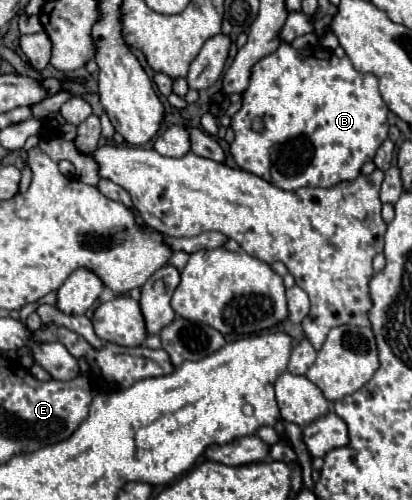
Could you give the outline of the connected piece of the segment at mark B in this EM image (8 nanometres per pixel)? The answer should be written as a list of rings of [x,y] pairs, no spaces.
[[[280,44],[280,48],[272,54],[272,56],[266,56],[264,60],[260,60],[254,68],[252,68],[252,80],[250,80],[250,86],[248,90],[244,92],[244,104],[242,108],[232,116],[232,130],[236,134],[234,142],[230,144],[230,152],[232,152],[232,158],[236,160],[236,164],[246,170],[246,172],[252,172],[268,182],[272,182],[274,186],[282,188],[282,190],[298,190],[302,186],[318,186],[318,188],[332,188],[340,182],[346,182],[346,180],[354,180],[358,174],[360,174],[360,168],[364,162],[372,160],[378,146],[388,138],[388,106],[384,104],[380,92],[378,92],[378,80],[376,76],[372,74],[362,74],[362,72],[356,72],[352,62],[344,56],[344,58],[338,58],[334,56],[330,50],[316,50],[312,48],[312,52],[306,52],[306,50],[294,50],[290,44]]]

